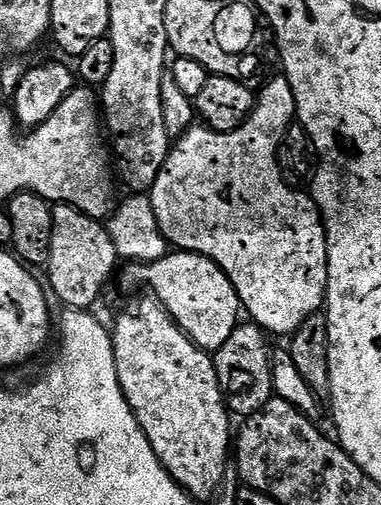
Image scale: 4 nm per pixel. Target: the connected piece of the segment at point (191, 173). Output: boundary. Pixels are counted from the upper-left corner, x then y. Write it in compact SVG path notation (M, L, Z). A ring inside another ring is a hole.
M282 73L272 74L258 88L255 97L255 108L252 109L251 116L237 129L213 131L202 122L195 122L189 132L191 155L168 154L163 171L157 177L157 181L151 186L149 192L153 213L157 213L157 225L161 229L163 236L166 237L168 244L172 248L189 251L192 255L204 255L206 259L216 263L225 273L225 277L229 277L229 281L239 298L242 310L246 314L247 311L251 314L248 315L250 322L256 323L272 336L284 335L284 337L294 335L296 329L301 325L301 321L305 321L305 317L316 314L324 306L327 297L327 231L323 227L323 216L319 214L319 208L315 206L314 198L308 192L306 195L303 191L295 191L299 189L288 183L283 178L282 171L279 170L279 143L283 140L283 135L287 132L288 127L296 122L296 119L295 98L287 76Z

